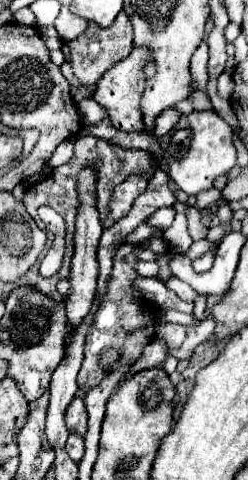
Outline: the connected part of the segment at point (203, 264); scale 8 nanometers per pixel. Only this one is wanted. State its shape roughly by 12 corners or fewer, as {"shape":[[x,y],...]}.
{"shape":[[213,242],[201,258],[193,260],[195,272],[211,270],[219,242]]}

